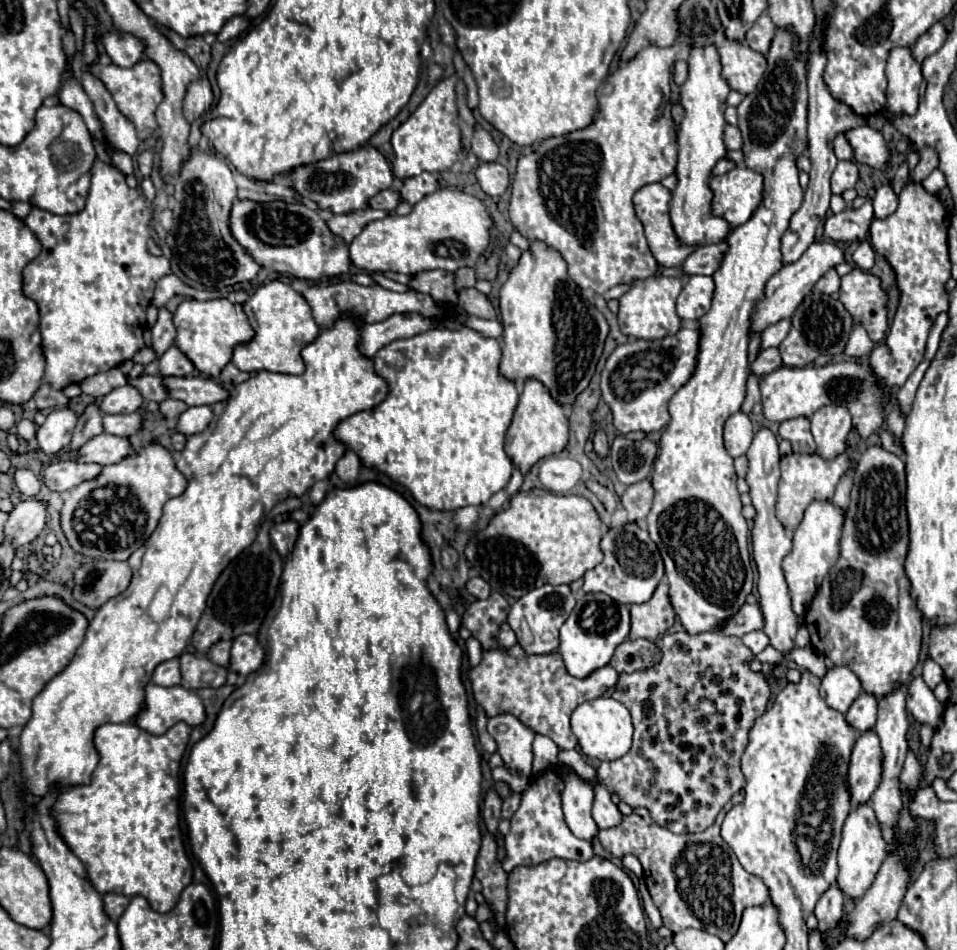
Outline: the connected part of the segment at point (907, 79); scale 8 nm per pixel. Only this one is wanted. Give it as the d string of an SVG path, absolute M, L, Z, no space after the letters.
M910 46L892 48L886 64L888 90L884 116L892 114L914 114L918 106L918 90L922 84L922 64L912 56Z

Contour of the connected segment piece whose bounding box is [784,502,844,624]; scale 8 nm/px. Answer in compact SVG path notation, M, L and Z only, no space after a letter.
M812 502L806 508L804 520L800 522L800 526L794 532L794 548L792 548L792 554L788 554L788 558L784 558L784 574L786 574L790 598L792 598L792 610L800 618L800 624L802 624L802 618L804 618L814 594L818 592L824 576L828 574L828 570L836 564L836 560L840 556L838 544L840 544L842 526L844 526L842 522L844 522L844 514L842 514L842 510L832 506L832 502Z

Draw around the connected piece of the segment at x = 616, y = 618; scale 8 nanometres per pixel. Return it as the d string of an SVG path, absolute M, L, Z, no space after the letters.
M582 594L560 628L558 652L566 664L566 670L576 678L586 678L592 670L606 666L620 642L628 638L630 632L630 606L618 604L606 594Z

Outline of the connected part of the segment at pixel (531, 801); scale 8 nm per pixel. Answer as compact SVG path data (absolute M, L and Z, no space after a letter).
M550 766L550 770L544 770L542 774L538 774L522 792L520 806L510 820L512 828L504 838L506 860L502 862L502 866L506 872L512 872L518 866L536 866L552 858L590 860L594 856L592 844L576 838L564 824L562 800L560 800L562 790L564 790L564 778L560 772L560 766Z

